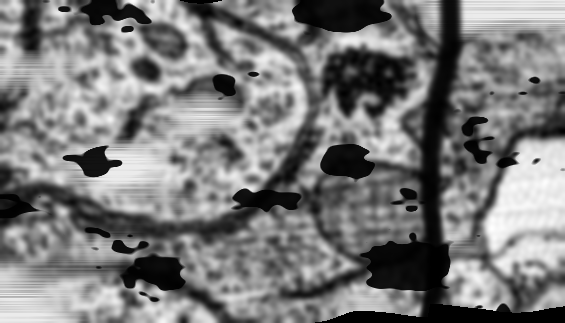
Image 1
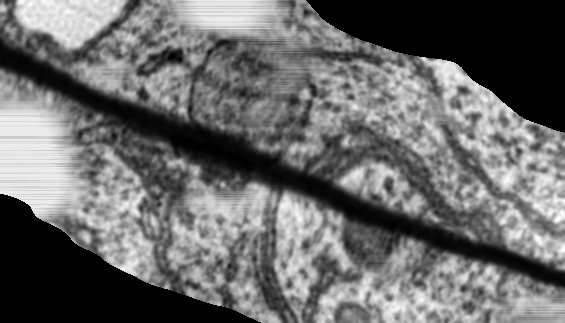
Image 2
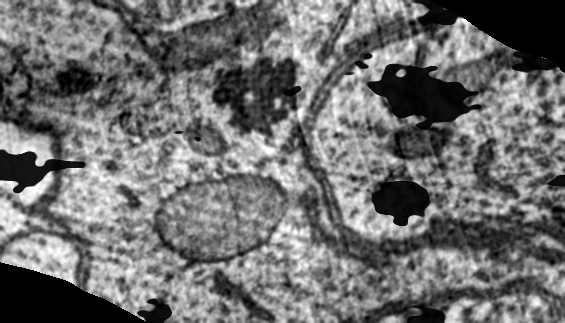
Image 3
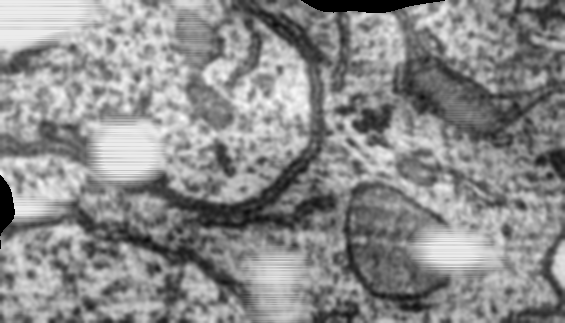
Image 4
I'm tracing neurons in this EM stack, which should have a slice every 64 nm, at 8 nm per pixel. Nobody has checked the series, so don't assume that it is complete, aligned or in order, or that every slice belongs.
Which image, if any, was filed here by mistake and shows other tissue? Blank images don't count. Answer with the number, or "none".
none

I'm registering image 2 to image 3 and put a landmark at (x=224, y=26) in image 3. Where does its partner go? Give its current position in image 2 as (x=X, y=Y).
(x=150, y=178)

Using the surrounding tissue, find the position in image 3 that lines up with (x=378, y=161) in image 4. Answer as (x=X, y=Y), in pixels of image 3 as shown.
(x=250, y=148)

